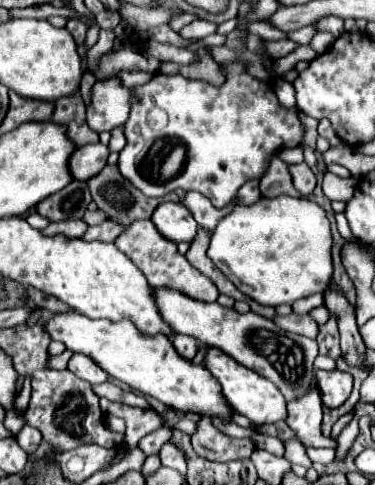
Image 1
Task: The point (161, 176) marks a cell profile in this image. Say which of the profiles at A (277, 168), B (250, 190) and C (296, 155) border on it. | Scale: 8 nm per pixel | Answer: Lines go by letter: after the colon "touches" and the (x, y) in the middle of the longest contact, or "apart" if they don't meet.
A: touches (268, 165)
B: touches (245, 182)
C: touches (286, 148)

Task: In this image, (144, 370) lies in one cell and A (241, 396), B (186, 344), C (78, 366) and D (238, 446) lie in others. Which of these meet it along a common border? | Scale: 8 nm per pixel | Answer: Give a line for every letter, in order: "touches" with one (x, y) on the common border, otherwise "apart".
A: touches (219, 384)
B: touches (178, 352)
C: touches (94, 363)
D: touches (204, 415)

